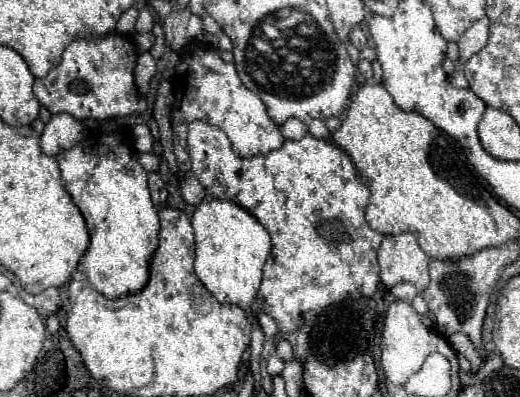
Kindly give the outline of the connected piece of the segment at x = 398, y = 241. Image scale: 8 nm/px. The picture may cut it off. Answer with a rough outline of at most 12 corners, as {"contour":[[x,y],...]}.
{"contour":[[412,232],[388,234],[378,248],[380,280],[424,288],[430,258]]}

